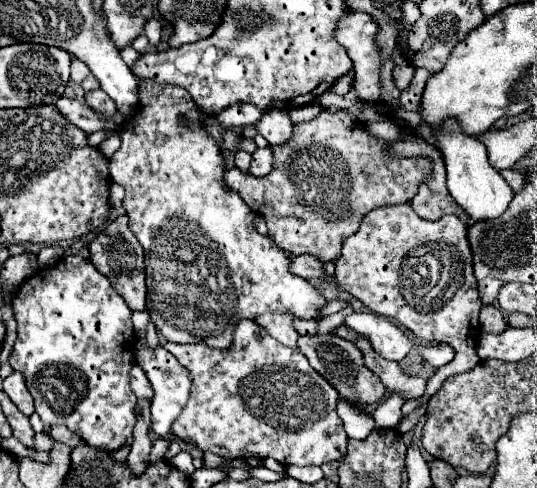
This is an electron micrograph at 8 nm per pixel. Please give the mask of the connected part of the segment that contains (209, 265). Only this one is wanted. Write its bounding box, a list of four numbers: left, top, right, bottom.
[110,80,326,350]

